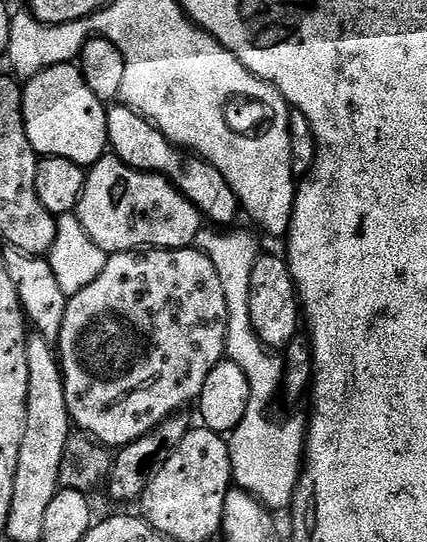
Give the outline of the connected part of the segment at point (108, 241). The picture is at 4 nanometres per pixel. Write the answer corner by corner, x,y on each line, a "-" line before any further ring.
105,153
97,163
87,168
87,172
86,185
74,213
94,245
109,253
132,253
137,249
177,251
195,244
202,229
200,210
169,179
163,175
154,175
151,171
136,171
127,167
114,153

